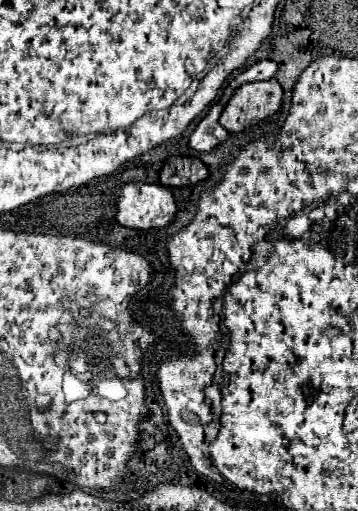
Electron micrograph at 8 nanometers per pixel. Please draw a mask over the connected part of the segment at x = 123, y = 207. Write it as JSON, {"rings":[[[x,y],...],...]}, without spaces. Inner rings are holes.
{"rings":[[[132,182],[118,190],[116,220],[122,226],[138,230],[166,228],[176,214],[178,208],[166,186]]]}

